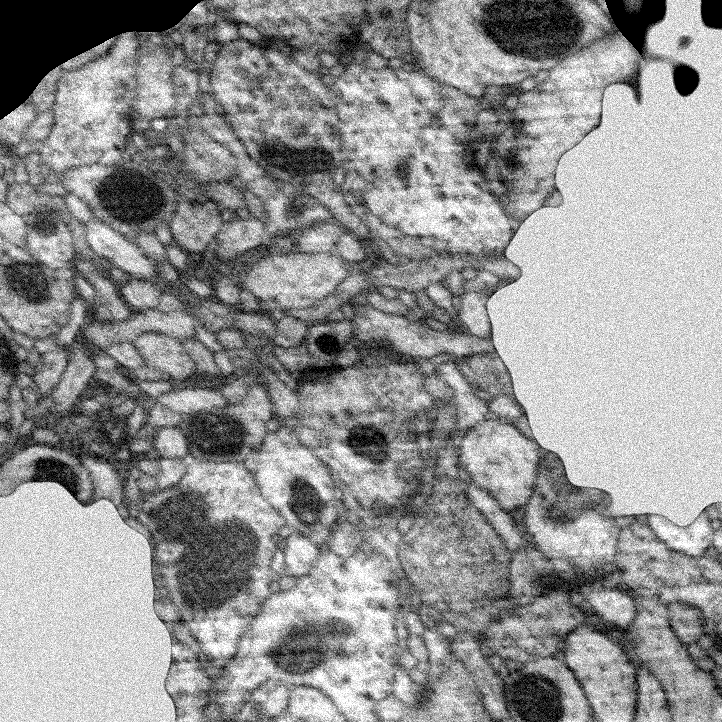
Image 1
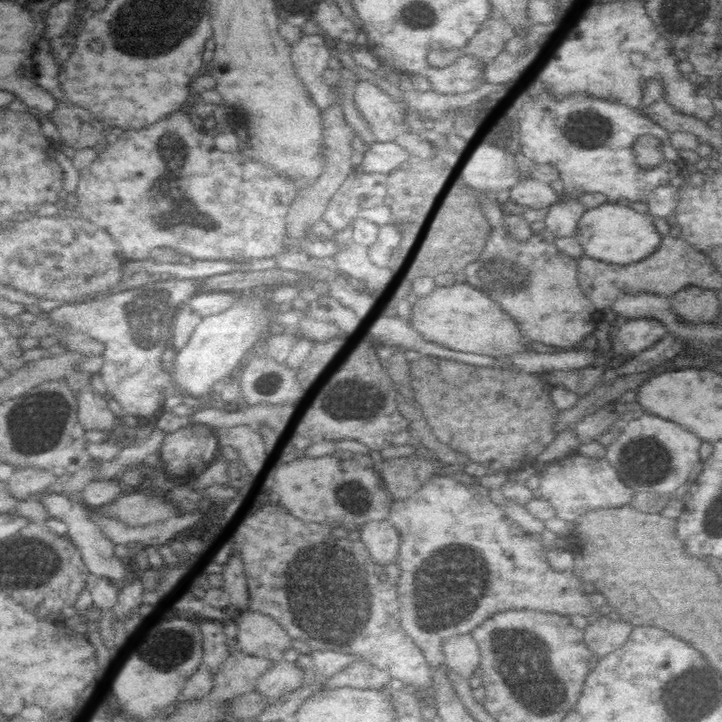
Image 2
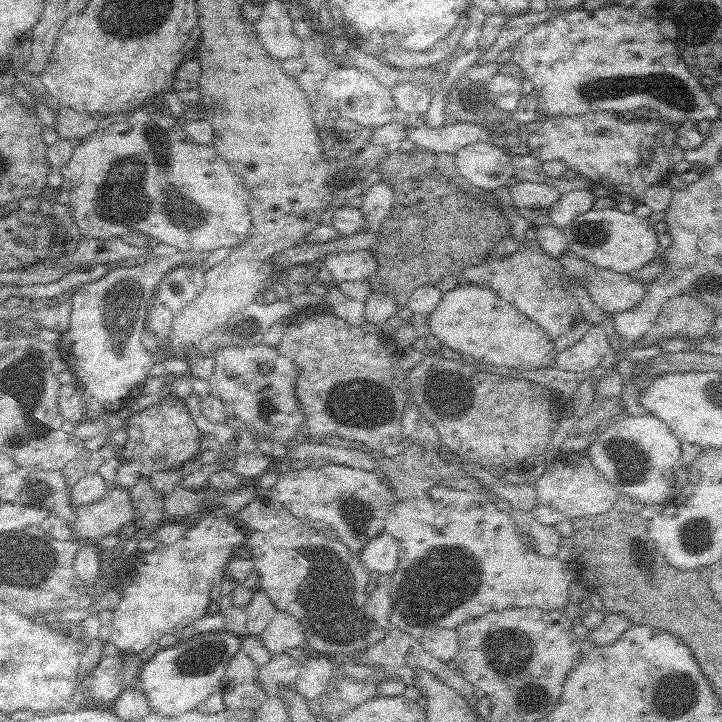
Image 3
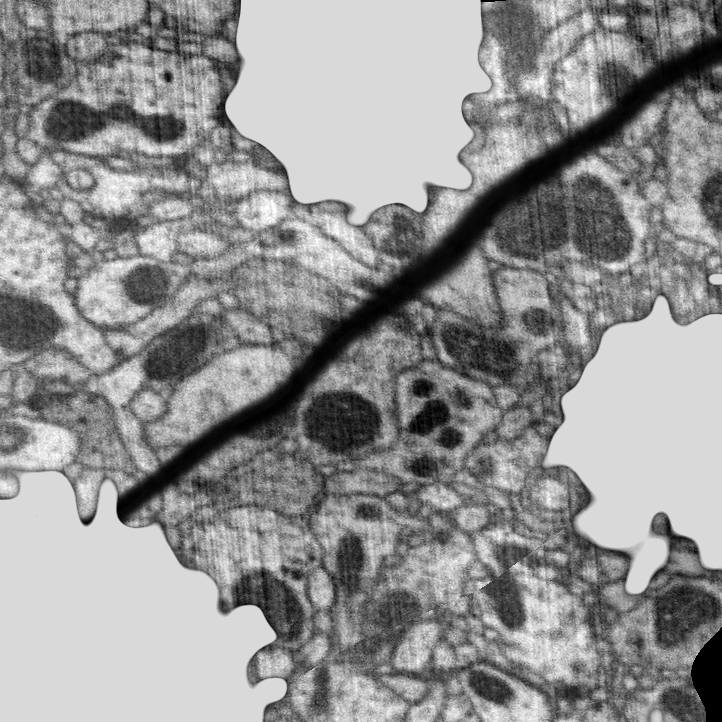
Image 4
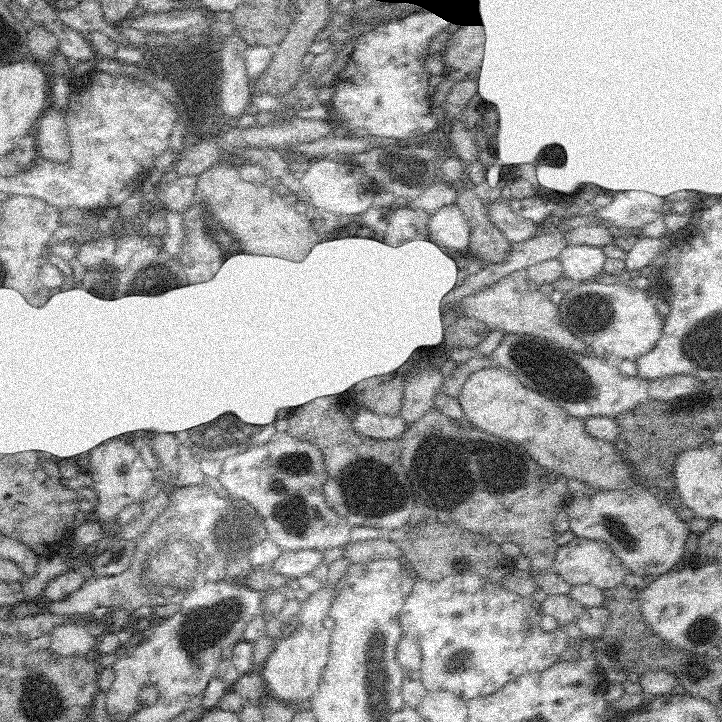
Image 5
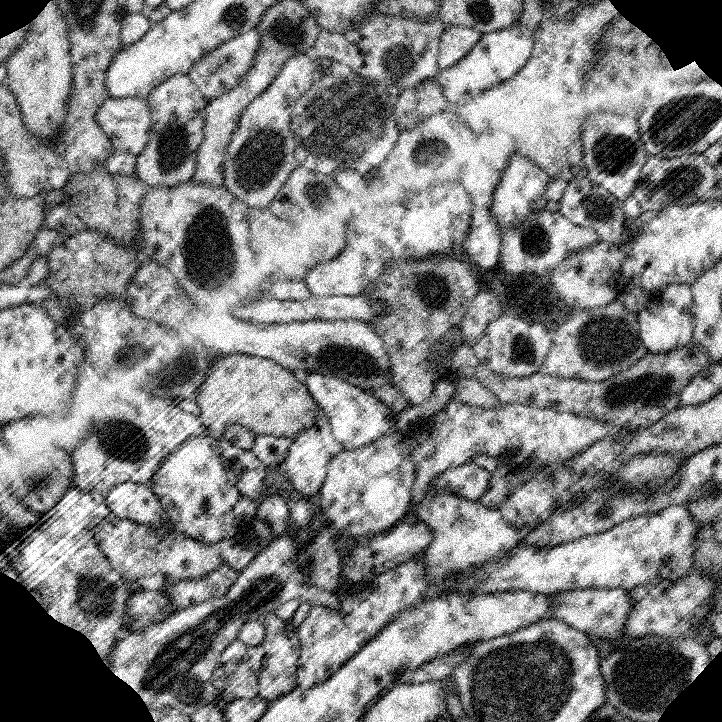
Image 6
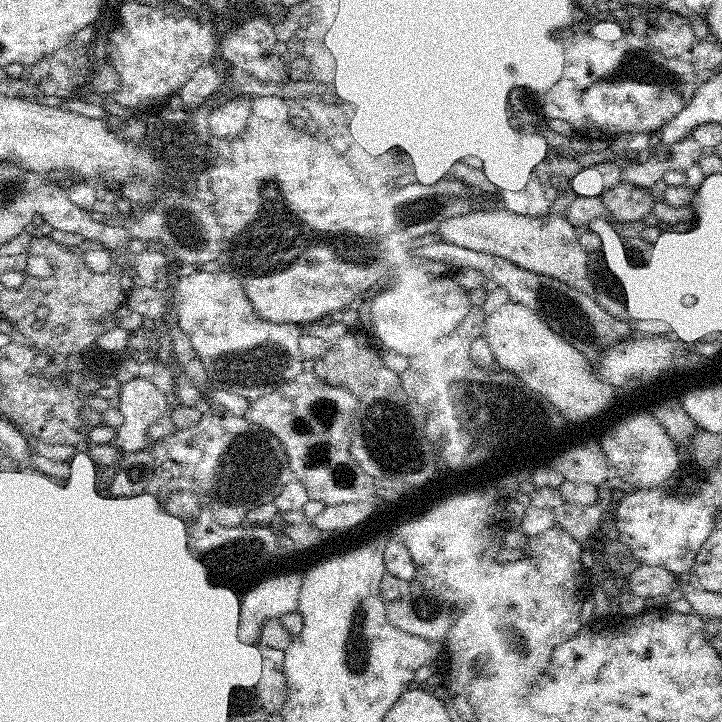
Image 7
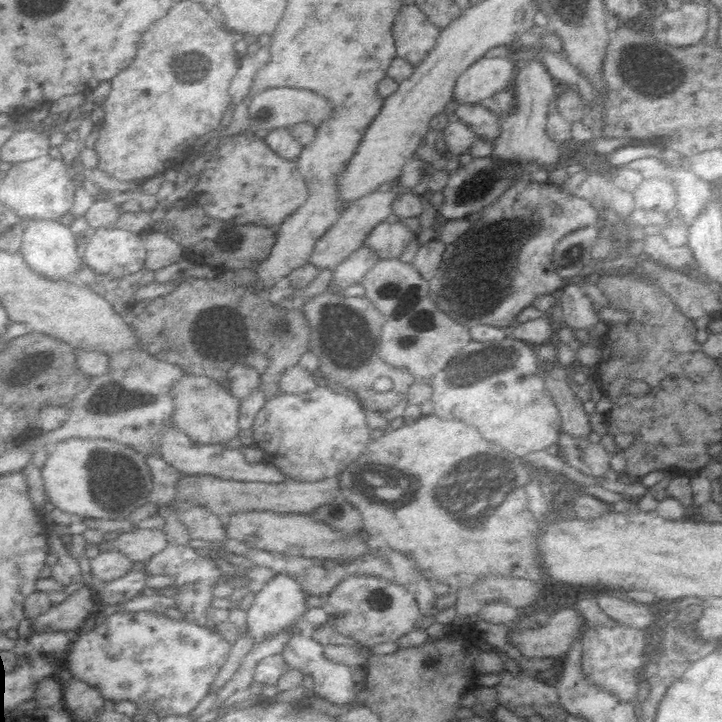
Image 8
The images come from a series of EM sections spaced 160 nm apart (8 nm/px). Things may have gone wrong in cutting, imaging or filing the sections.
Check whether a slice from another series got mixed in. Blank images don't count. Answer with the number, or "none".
6

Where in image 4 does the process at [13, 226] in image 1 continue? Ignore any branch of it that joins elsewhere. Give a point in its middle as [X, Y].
[682, 562]

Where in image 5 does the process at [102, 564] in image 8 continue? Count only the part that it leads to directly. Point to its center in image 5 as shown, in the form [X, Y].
[581, 262]

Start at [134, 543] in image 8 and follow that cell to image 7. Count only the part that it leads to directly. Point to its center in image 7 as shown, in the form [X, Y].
[592, 212]

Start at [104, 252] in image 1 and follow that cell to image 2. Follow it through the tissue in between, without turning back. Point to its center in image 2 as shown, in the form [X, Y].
[28, 483]

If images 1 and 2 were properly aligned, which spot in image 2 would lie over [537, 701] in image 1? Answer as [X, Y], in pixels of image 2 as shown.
[653, 459]

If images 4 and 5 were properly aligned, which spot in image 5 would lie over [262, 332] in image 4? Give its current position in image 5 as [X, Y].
[474, 355]

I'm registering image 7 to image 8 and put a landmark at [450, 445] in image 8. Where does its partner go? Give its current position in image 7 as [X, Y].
[289, 290]

